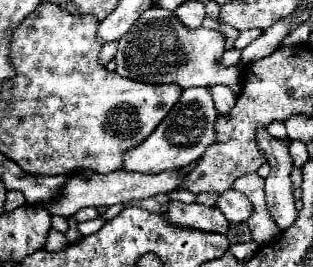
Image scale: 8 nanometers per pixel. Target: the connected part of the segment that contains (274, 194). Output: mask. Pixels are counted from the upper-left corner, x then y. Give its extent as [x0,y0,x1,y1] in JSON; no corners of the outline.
[257,129,297,231]

